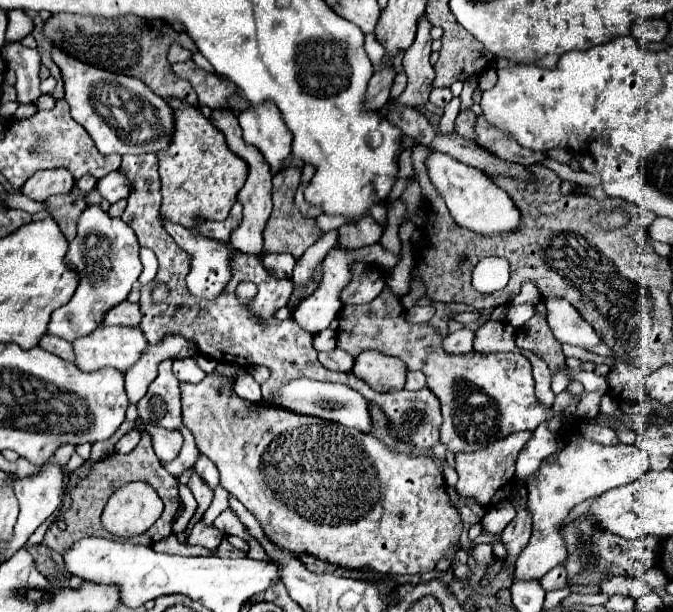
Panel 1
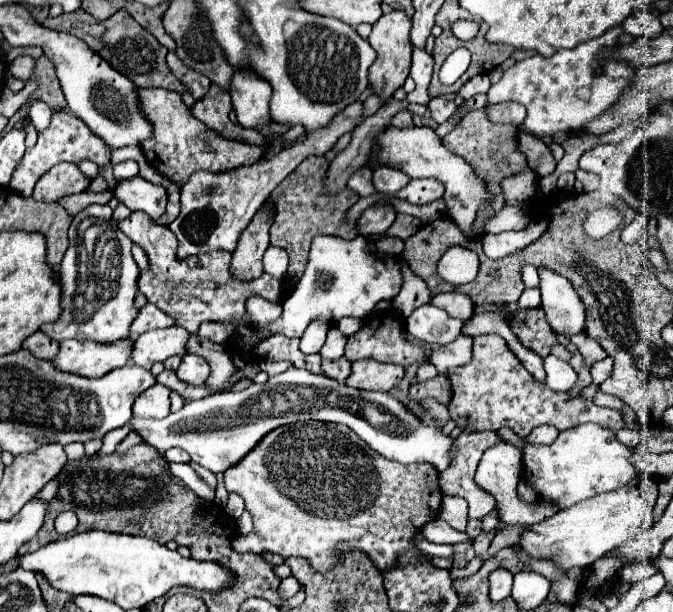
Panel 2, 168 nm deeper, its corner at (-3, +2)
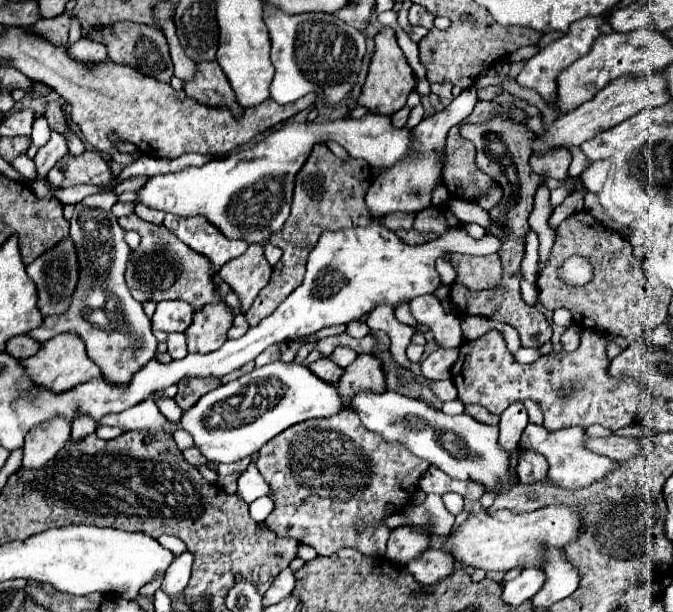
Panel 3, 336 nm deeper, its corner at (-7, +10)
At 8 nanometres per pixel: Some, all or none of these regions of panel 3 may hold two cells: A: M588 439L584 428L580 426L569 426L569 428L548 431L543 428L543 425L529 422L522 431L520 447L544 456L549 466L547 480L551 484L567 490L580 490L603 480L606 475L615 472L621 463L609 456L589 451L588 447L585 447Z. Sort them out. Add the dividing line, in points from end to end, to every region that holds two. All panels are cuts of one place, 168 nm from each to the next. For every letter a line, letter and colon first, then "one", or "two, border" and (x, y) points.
A: one

